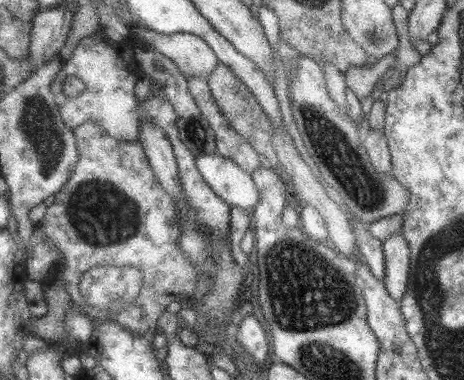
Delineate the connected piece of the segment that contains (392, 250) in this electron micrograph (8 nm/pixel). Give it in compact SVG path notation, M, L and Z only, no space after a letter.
M400 231L382 241L382 254L385 277L381 282L393 300L400 302L409 279L409 248Z

